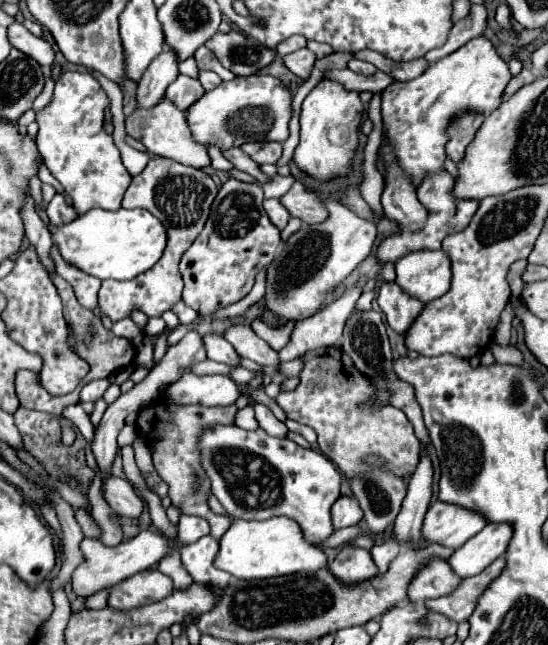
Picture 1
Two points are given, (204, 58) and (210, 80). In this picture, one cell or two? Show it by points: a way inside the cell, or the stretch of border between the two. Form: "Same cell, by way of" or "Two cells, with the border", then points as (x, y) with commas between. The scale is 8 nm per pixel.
Two cells, with the border (200, 71), (206, 70), (216, 72), (222, 78), (222, 81)

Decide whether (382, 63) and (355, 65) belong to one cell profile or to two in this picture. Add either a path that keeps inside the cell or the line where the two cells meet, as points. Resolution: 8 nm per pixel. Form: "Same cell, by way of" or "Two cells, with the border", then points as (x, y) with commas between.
Two cells, with the border (354, 57), (358, 58), (359, 60), (364, 60), (365, 62), (370, 62), (371, 64), (374, 64), (378, 69)

